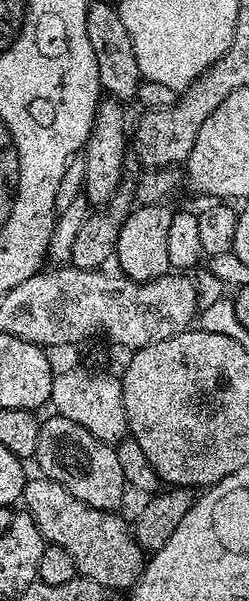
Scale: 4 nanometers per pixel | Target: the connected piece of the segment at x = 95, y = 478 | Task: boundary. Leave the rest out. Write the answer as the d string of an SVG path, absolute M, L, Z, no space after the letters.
M51 414L48 420L44 419L40 423L37 434L37 450L33 460L34 463L39 463L39 468L43 471L40 473L46 479L65 486L65 490L69 494L73 494L73 498L77 498L97 510L114 512L122 509L123 492L126 493L128 487L125 474L121 474L121 462L117 462L115 448L110 444L102 444L97 438L93 438L93 434L89 434L89 430L85 430L85 426L77 426L77 422L69 422L69 418Z

